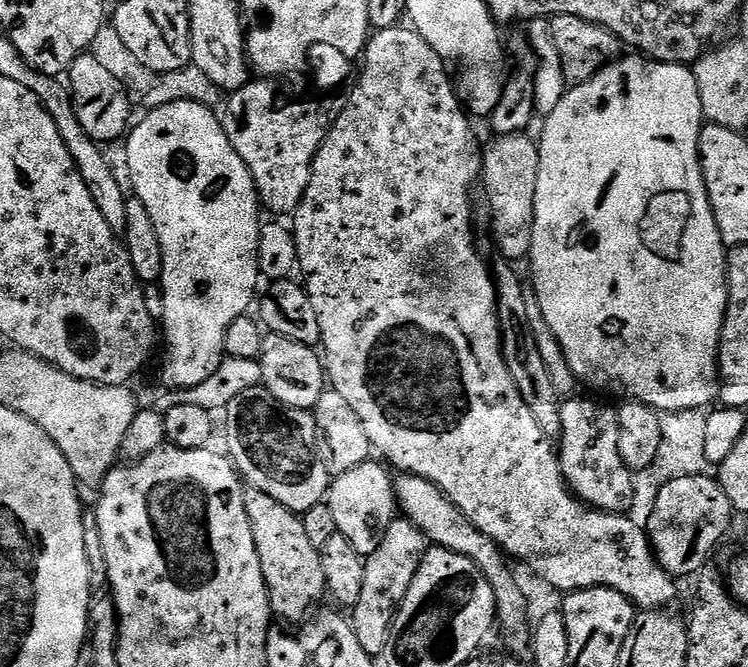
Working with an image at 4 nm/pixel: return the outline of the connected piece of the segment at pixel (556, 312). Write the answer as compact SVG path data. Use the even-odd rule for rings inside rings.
M628 54L623 58L617 58L611 64L607 64L604 69L596 73L594 78L590 78L585 84L578 84L569 87L564 93L562 102L547 116L545 130L539 141L540 161L538 162L538 190L534 194L534 238L532 239L532 250L530 261L532 260L532 284L536 287L534 299L542 310L542 318L546 326L554 334L554 338L560 343L560 348L564 351L566 362L570 370L576 375L577 381L581 385L589 384L592 388L609 388L616 396L624 396L625 401L637 400L640 404L646 404L655 408L661 414L675 414L677 412L696 412L704 408L708 410L717 403L720 395L720 331L722 322L726 314L728 305L728 279L726 278L726 266L728 257L726 246L722 242L722 234L718 234L718 222L714 222L714 210L710 206L710 198L706 190L704 175L700 169L700 155L698 154L698 138L700 129L704 127L704 111L702 110L702 98L698 94L698 82L696 81L695 71L687 64L667 64L661 60L645 58L640 54Z

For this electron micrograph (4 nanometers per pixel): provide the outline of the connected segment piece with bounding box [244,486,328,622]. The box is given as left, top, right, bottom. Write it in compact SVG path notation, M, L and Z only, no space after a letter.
M248 486L244 489L244 497L273 613L279 619L281 616L284 620L307 621L317 611L316 603L325 599L328 591L326 574L322 572L320 549L310 542L310 534L306 534L303 519L286 506L274 502L270 494L262 494L262 490Z

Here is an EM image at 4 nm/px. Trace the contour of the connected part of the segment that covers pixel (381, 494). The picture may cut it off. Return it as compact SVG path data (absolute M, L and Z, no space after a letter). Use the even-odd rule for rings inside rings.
M376 463L354 466L354 470L346 470L346 474L336 476L331 481L326 497L330 511L334 514L336 531L342 534L342 538L348 539L354 545L354 550L358 550L358 554L365 558L378 550L382 538L386 538L386 530L390 530L398 518L393 473L383 463Z

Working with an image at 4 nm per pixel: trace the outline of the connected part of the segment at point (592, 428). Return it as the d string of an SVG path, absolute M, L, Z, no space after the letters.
M581 394L565 399L560 405L564 427L558 437L560 465L564 478L576 497L599 512L627 514L634 495L633 472L629 470L618 446L619 411L608 404L587 400Z

